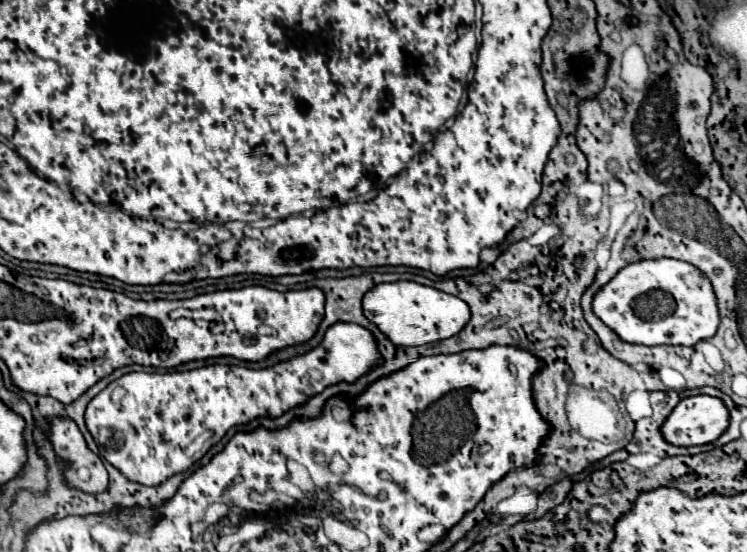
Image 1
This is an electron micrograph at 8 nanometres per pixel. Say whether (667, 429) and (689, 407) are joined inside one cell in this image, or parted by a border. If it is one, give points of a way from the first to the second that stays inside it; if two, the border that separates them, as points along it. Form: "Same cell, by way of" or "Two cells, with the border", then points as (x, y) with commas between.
Same cell, by way of (682, 421)

